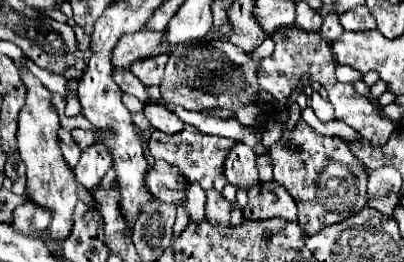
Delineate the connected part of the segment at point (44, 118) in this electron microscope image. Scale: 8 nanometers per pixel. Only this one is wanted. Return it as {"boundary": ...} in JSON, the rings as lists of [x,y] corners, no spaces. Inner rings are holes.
{"boundary":[[[26,69],[20,71],[20,77],[26,85],[26,105],[18,117],[18,153],[26,163],[26,177],[28,177],[26,195],[32,203],[52,213],[52,221],[46,233],[52,241],[62,243],[66,241],[66,237],[70,237],[70,229],[74,225],[74,209],[78,201],[82,201],[88,209],[94,209],[96,203],[92,195],[82,185],[76,183],[72,169],[66,165],[62,157],[58,145],[60,121],[58,121],[56,107],[52,105],[52,93],[38,79],[34,79],[34,75],[30,75]]]}

